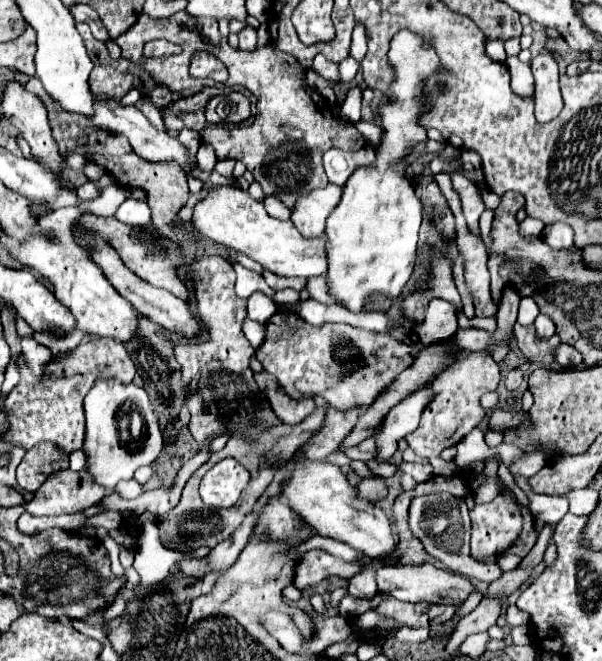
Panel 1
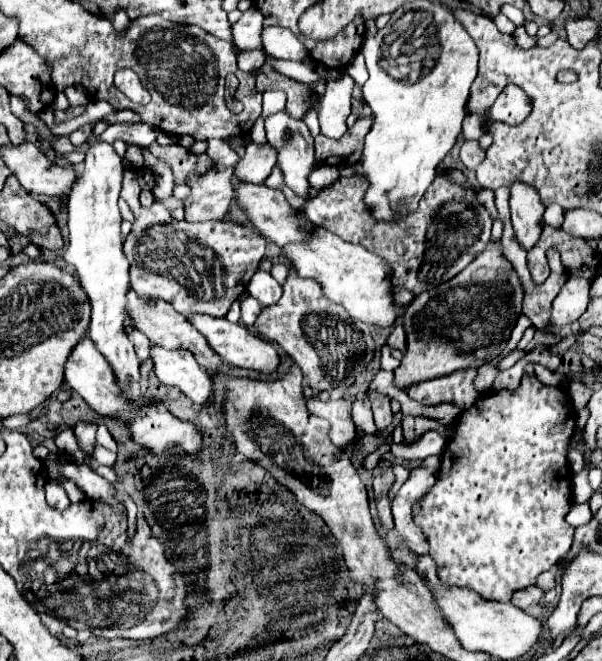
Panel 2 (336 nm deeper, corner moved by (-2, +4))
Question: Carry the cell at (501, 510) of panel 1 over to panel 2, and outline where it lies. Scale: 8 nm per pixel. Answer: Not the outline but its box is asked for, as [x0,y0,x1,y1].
[413,368,575,602]

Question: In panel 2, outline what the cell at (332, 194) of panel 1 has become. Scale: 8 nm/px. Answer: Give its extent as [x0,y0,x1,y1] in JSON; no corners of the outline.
[265,112,315,200]

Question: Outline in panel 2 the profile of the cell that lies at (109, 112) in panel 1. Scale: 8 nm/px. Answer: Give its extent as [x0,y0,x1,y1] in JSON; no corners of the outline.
[231,174,303,246]

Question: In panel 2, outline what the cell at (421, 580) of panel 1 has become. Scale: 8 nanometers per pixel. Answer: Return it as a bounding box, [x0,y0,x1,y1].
[511,586,543,608]

